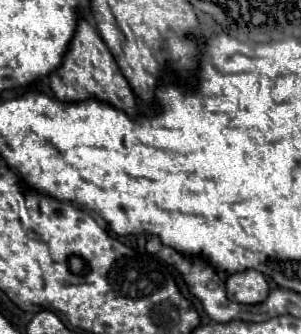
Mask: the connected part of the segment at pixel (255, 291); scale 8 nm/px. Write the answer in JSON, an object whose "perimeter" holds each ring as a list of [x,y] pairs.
{"perimeter":[[[243,270],[231,274],[225,286],[227,286],[227,298],[241,304],[261,304],[267,300],[269,294],[269,284],[265,276],[255,270]]]}

